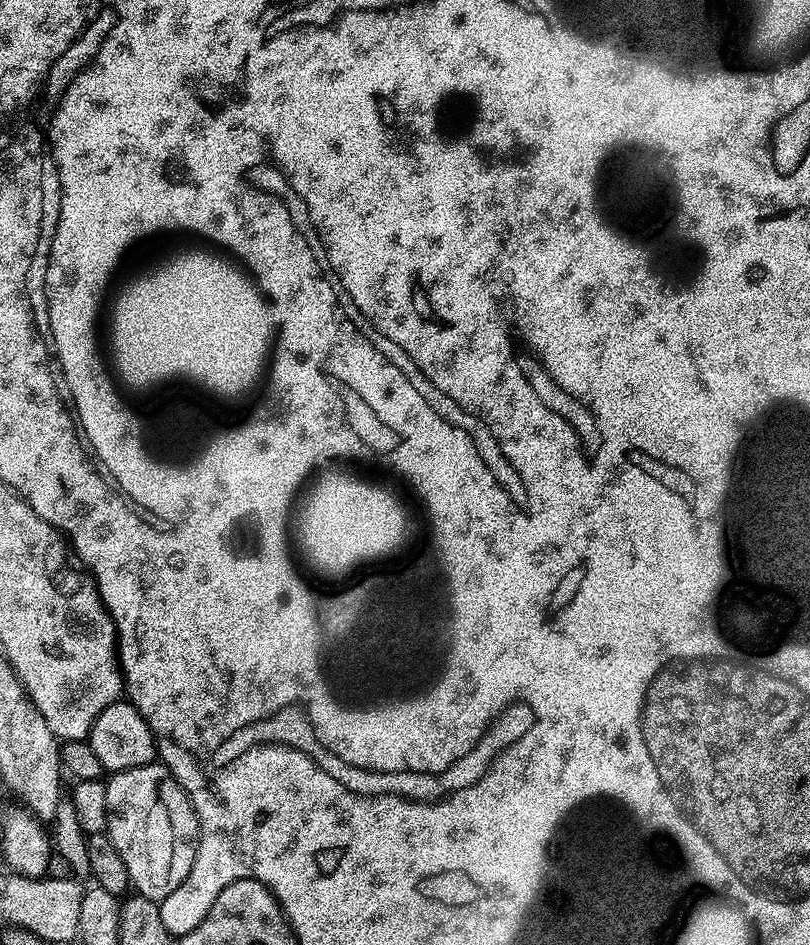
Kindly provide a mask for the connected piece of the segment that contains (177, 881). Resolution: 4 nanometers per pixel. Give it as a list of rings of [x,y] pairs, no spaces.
[[[159,762],[111,773],[106,790],[106,835],[126,862],[129,885],[141,897],[165,900],[190,874],[200,841],[198,818],[182,786]]]

